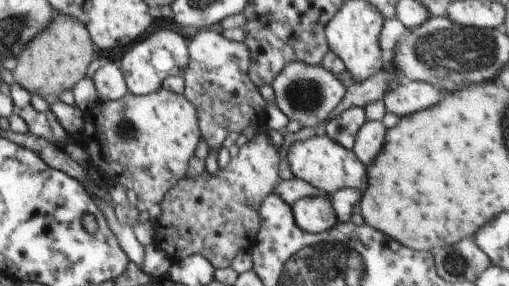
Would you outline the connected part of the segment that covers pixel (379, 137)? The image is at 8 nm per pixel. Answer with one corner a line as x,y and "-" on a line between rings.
366,121
356,135
354,154
366,168
370,166
383,149
387,128
382,121

